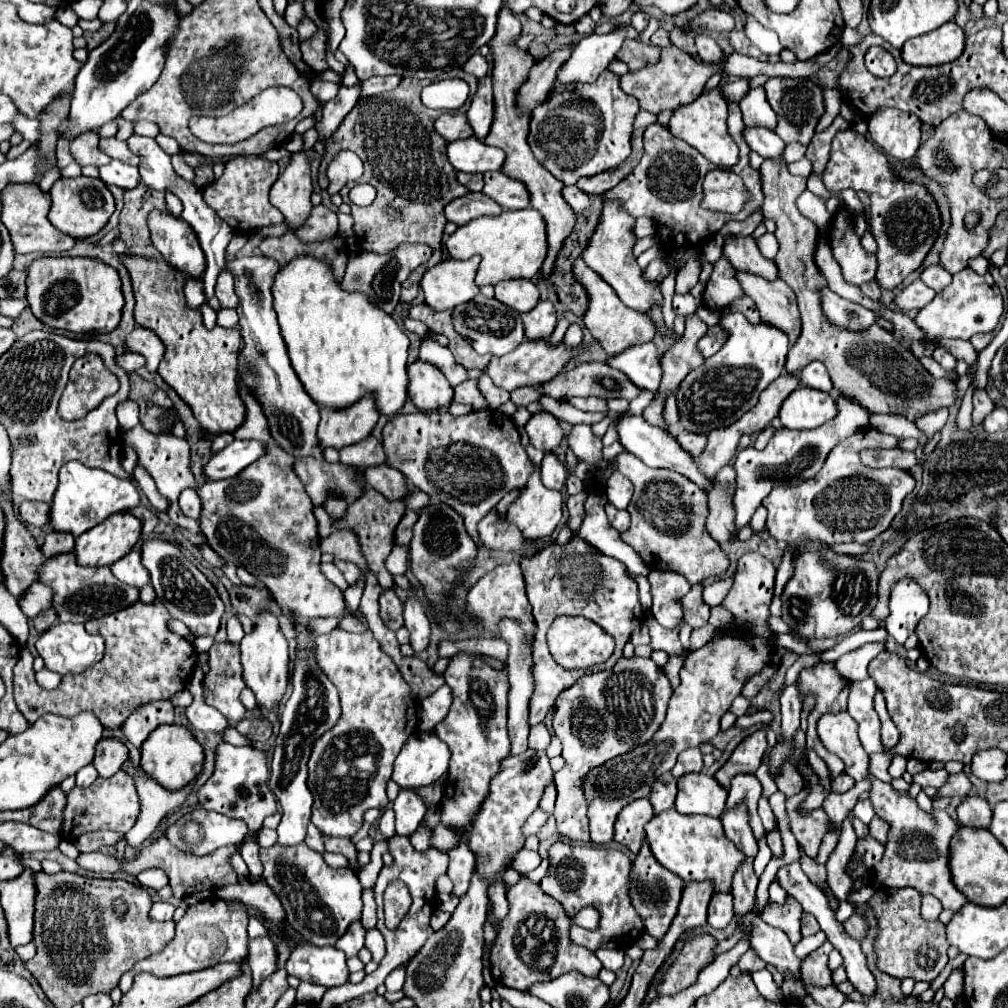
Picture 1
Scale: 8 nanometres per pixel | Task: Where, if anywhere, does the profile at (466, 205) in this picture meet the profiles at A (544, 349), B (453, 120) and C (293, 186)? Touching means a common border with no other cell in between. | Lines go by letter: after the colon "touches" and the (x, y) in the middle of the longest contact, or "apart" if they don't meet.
A: apart
B: apart
C: apart

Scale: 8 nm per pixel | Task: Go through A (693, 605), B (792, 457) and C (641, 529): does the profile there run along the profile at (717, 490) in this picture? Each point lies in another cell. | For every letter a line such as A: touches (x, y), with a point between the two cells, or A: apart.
A: apart
B: touches (733, 496)
C: touches (705, 522)

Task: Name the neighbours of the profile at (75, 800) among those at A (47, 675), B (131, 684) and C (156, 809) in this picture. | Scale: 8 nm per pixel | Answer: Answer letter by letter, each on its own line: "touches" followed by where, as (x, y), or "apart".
A: apart
B: apart
C: touches (137, 795)

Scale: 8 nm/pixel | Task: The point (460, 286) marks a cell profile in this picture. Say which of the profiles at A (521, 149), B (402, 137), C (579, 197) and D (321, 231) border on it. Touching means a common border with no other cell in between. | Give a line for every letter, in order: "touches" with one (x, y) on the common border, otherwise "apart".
A: apart
B: touches (426, 271)
C: apart
D: apart

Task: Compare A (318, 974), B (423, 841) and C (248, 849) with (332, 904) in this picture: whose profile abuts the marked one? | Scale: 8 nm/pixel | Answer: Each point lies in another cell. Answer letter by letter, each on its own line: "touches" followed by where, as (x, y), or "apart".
A: touches (320, 946)
B: apart
C: touches (261, 861)

